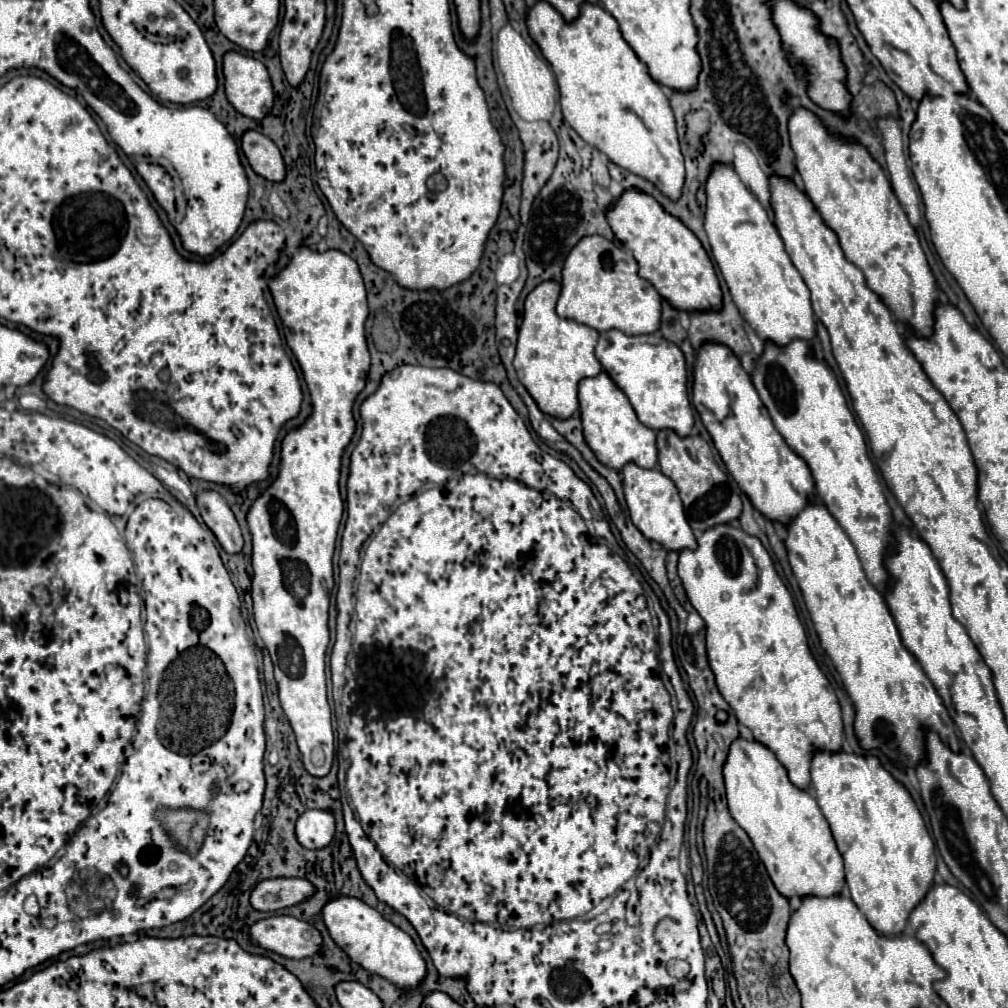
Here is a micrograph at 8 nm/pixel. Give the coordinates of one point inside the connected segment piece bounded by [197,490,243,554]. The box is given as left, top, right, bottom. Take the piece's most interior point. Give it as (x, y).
(216, 514)

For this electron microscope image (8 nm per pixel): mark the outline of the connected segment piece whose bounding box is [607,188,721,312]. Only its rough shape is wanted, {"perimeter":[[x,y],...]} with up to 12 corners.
{"perimeter":[[651,194],[607,210],[639,274],[675,308],[721,302],[699,238]]}

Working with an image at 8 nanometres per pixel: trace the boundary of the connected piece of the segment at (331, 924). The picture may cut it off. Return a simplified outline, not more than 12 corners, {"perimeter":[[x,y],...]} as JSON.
{"perimeter":[[335,898],[337,946],[403,992],[425,980],[413,938],[365,902]]}

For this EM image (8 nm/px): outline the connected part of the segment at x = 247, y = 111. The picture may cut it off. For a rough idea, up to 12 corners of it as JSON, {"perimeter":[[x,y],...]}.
{"perimeter":[[239,52],[223,58],[233,108],[263,120],[273,86],[263,62]]}

